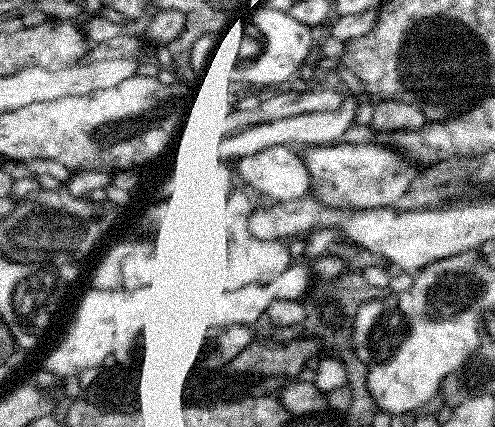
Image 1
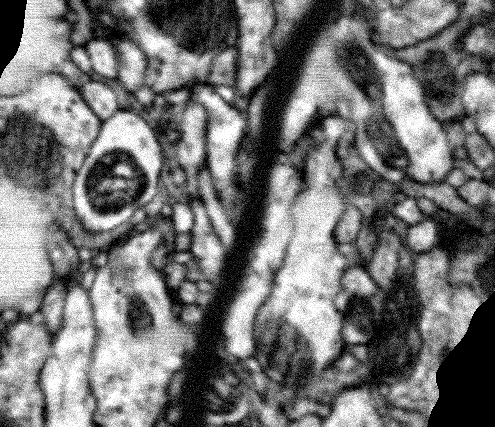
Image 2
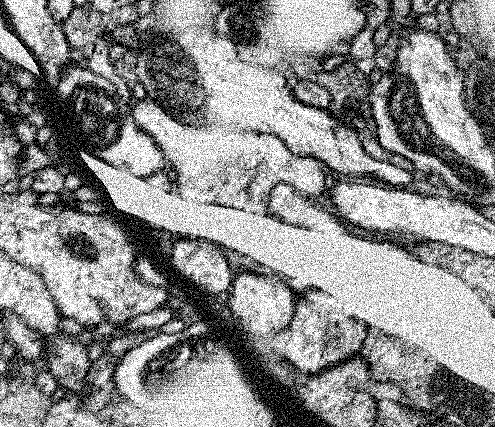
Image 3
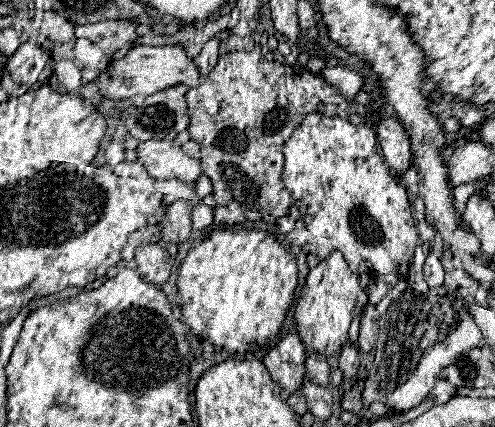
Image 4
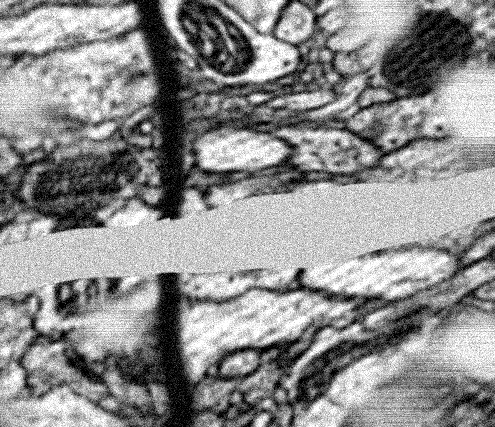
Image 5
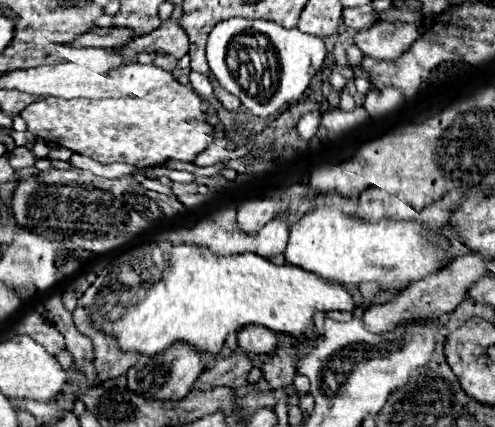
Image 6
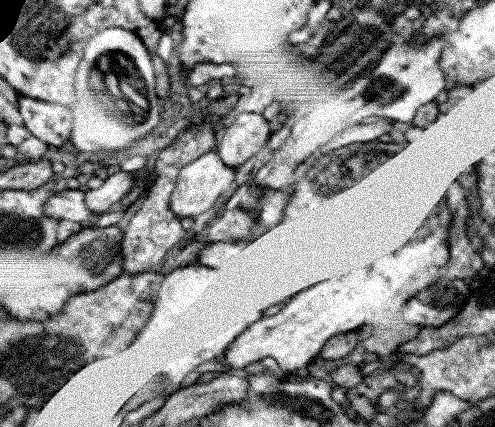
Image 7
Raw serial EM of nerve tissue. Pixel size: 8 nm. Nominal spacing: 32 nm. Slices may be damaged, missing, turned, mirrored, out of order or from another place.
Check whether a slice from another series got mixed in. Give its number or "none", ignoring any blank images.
4

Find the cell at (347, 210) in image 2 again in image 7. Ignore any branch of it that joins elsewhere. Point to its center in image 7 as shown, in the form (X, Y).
(340, 347)

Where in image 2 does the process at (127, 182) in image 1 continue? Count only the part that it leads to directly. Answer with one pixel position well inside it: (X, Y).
(193, 314)

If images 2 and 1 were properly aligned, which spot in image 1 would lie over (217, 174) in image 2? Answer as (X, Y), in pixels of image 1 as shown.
(265, 131)

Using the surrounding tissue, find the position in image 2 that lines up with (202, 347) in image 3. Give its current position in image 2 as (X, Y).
(134, 188)

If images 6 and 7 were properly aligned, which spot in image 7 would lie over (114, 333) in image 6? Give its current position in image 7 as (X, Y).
(446, 239)

